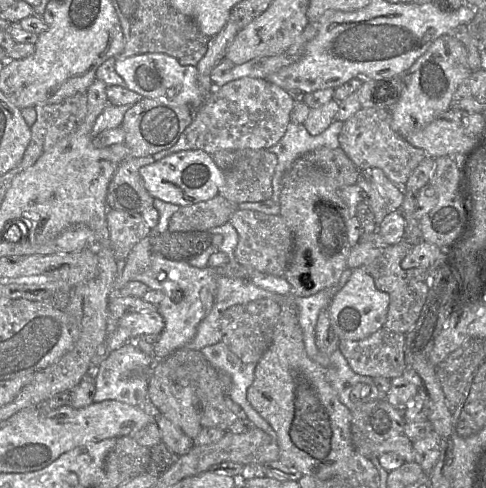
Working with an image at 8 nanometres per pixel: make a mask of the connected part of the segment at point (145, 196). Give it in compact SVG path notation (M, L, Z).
M152 156L128 157L121 161L108 186L107 208L142 215L153 206L154 198L147 191L139 169L154 162Z

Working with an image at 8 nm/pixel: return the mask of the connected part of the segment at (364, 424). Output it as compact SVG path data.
M386 399L367 402L351 411L351 415L351 433L355 451L369 459L390 452L398 454L405 462L415 461L413 442L404 432L406 421L402 411L392 406Z

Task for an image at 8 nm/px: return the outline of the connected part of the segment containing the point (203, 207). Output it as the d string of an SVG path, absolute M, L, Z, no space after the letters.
M221 195L182 206L174 213L168 224L169 231L205 231L229 222L237 205Z

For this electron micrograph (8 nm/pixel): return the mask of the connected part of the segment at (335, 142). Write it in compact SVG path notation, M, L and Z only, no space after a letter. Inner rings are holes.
M334 120L319 135L311 135L303 124L290 122L283 137L267 150L277 156L278 162L272 177L271 200L279 203L282 181L294 161L319 148L337 149L340 147L339 134L344 122Z

